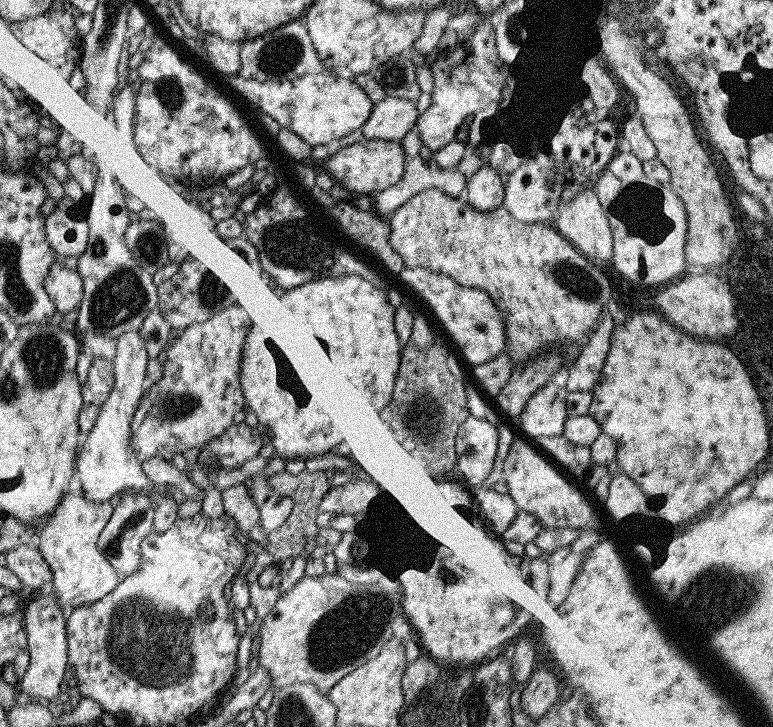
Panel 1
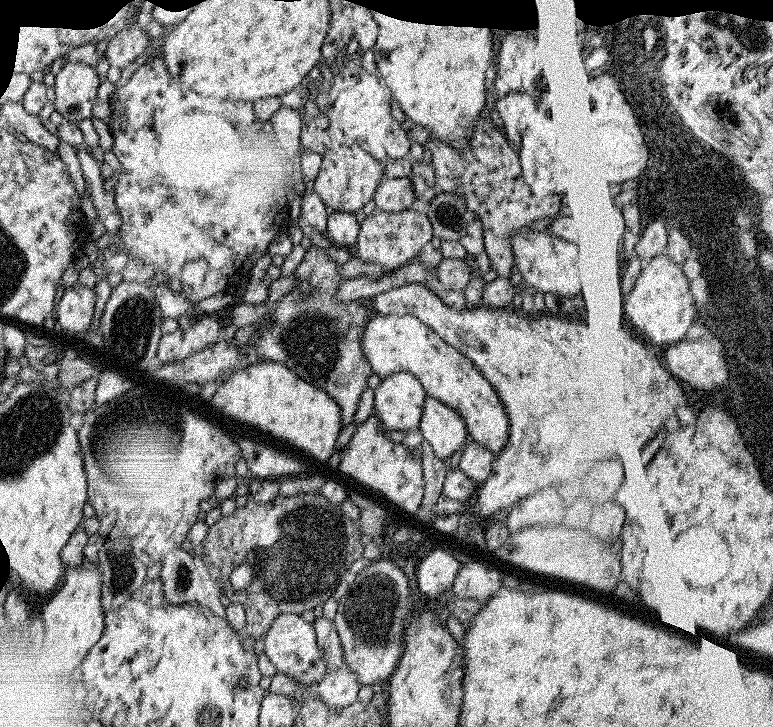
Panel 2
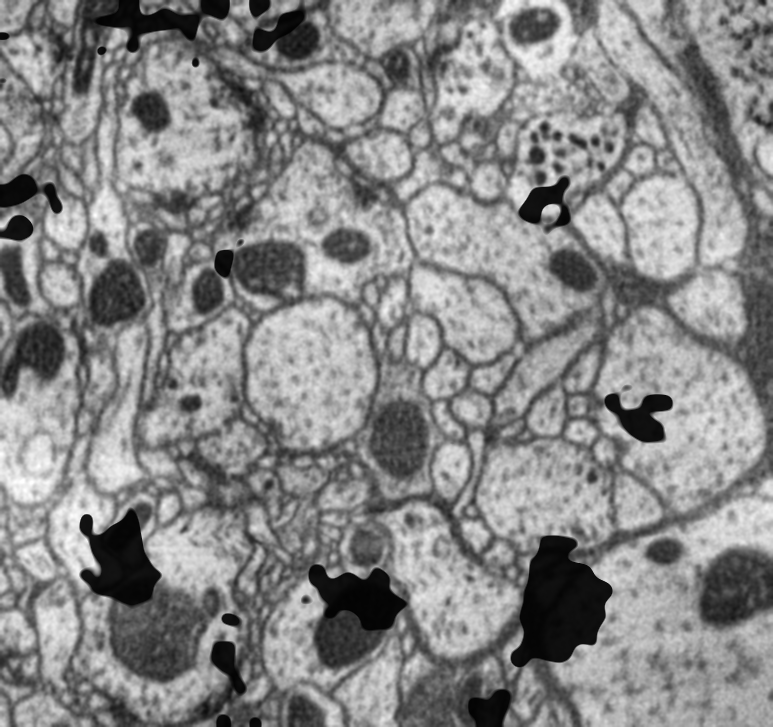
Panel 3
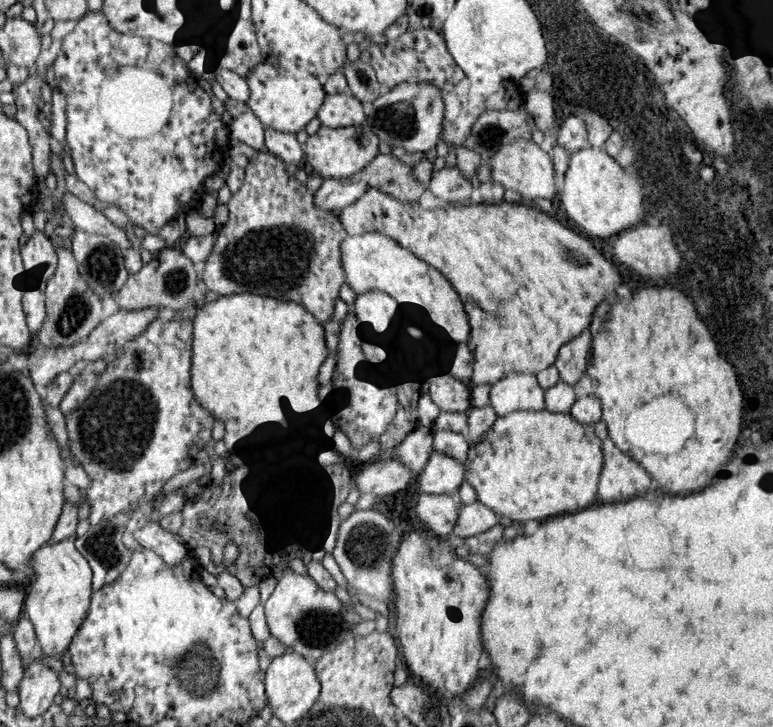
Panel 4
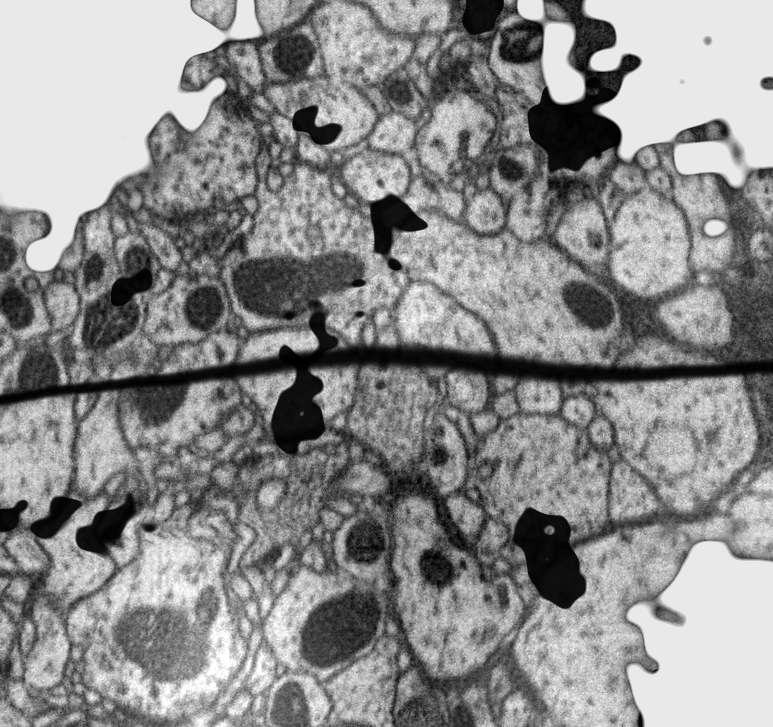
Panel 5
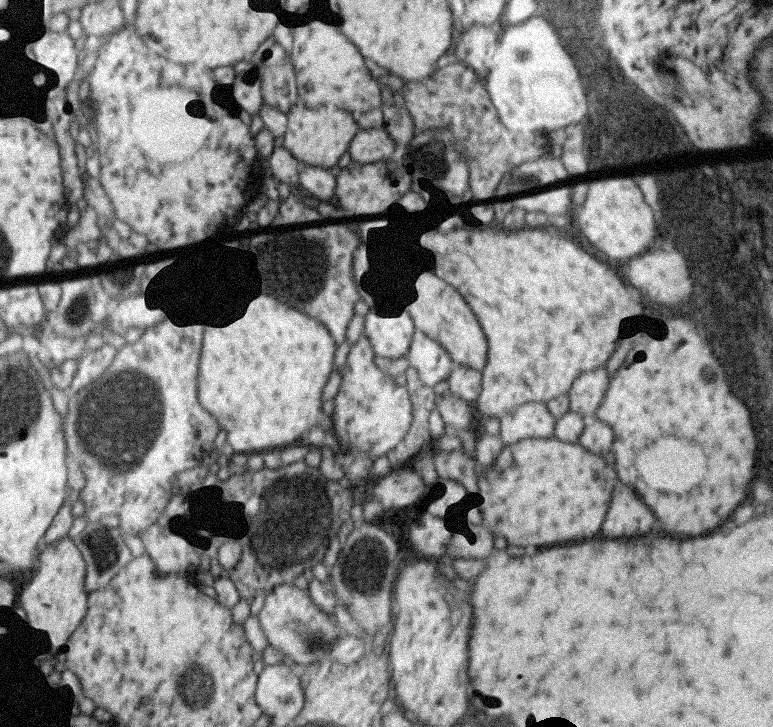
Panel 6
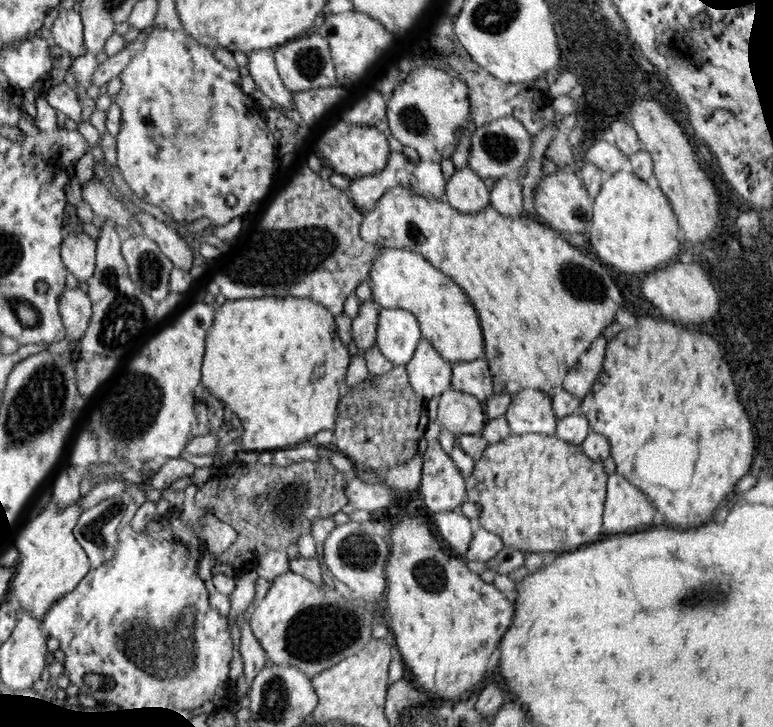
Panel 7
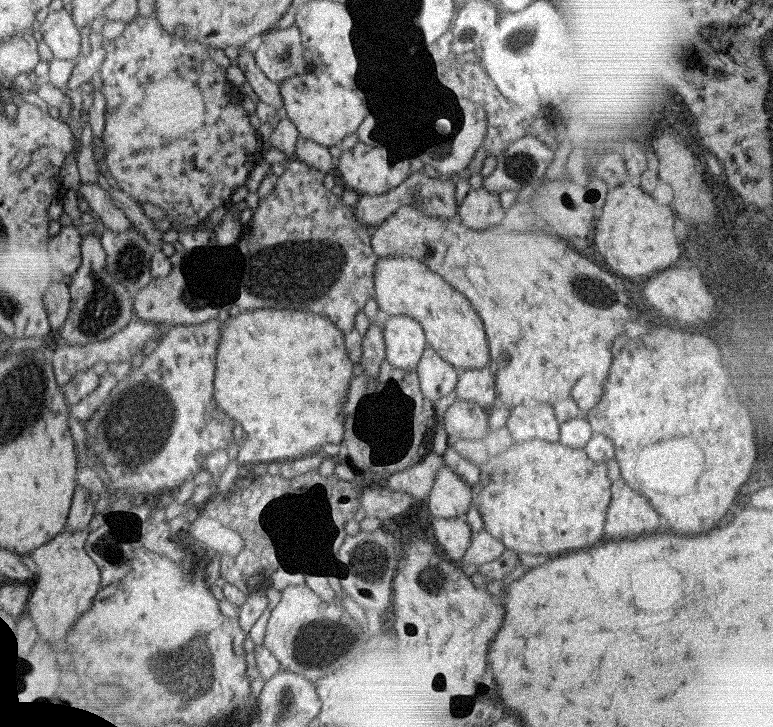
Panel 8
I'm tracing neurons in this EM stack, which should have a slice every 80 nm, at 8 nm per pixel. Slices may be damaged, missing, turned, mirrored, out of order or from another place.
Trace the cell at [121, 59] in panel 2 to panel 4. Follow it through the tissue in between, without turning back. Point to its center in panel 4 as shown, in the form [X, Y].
[73, 5]

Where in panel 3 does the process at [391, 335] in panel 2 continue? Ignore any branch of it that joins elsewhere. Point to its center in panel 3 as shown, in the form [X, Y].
[475, 319]

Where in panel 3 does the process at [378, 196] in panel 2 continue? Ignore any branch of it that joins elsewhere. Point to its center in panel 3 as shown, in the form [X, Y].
[402, 108]

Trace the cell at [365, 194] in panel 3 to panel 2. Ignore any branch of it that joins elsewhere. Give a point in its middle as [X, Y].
[324, 339]

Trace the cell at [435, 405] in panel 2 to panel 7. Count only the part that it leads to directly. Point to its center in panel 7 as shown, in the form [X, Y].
[430, 375]

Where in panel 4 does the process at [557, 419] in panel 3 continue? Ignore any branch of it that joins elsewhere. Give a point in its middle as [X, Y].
[520, 392]

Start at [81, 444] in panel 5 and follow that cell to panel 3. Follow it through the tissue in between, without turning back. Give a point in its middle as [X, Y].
[112, 465]

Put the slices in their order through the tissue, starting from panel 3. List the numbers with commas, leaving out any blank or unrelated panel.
3, 1, 5, 7, 8, 4, 6, 2

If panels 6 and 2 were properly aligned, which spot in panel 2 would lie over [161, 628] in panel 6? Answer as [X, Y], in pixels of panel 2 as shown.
[179, 647]

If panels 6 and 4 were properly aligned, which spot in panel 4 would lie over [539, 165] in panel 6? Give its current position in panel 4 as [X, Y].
[503, 119]

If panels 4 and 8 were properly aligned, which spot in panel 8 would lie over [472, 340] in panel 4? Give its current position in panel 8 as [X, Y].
[490, 370]

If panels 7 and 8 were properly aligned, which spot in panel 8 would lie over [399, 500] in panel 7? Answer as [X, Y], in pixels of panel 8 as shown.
[407, 506]

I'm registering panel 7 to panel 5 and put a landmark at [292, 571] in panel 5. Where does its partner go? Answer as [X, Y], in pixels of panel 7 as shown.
[280, 571]

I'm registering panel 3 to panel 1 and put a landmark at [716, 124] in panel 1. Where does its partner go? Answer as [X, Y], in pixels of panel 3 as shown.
[723, 119]

